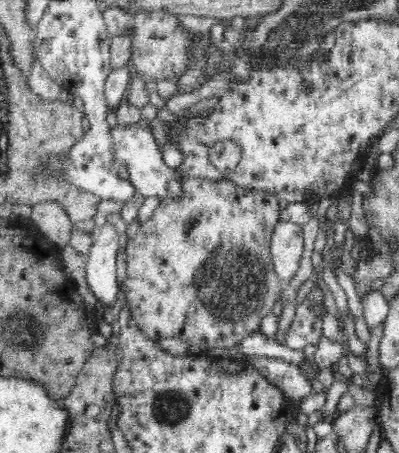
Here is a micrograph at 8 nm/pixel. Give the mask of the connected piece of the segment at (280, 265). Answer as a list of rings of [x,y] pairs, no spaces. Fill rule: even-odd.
[[[284,219],[272,227],[271,255],[283,285],[296,274],[303,251],[302,225]]]

